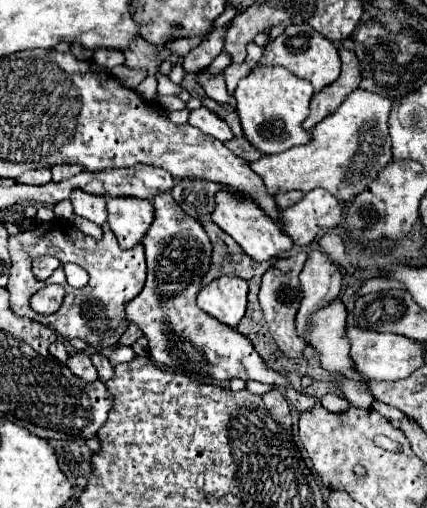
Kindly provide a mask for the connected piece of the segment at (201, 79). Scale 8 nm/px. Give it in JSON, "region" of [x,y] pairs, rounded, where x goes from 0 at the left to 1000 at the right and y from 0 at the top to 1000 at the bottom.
{"region":[[[475,136],[475,140],[461,144],[461,163],[480,175],[480,187],[504,195],[508,203],[532,203],[536,199],[536,183],[527,175],[522,144],[513,144],[508,156],[504,156],[494,144],[485,144],[485,136]]]}

